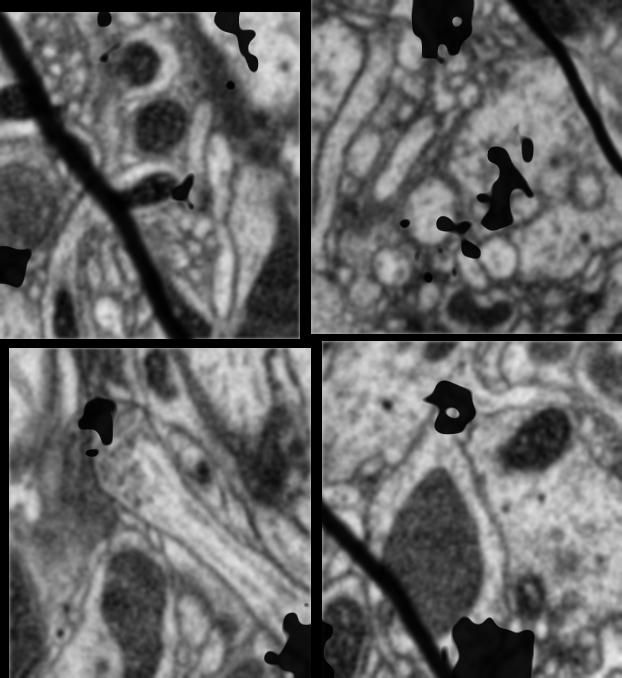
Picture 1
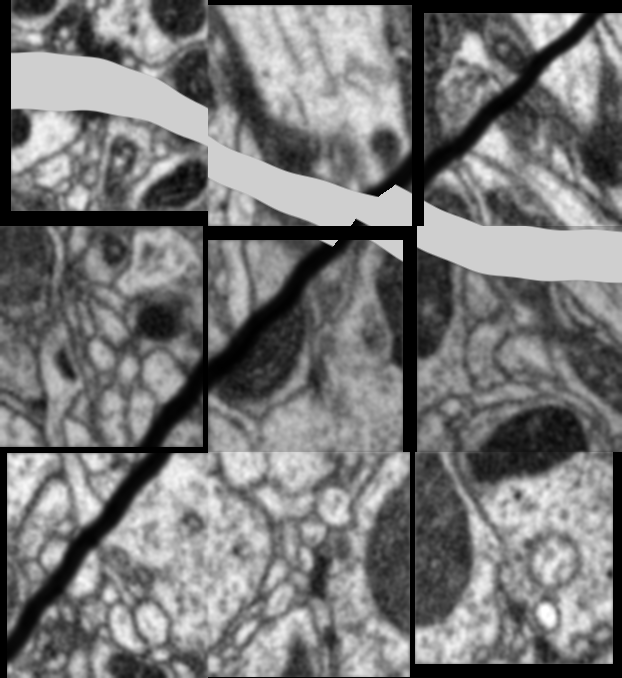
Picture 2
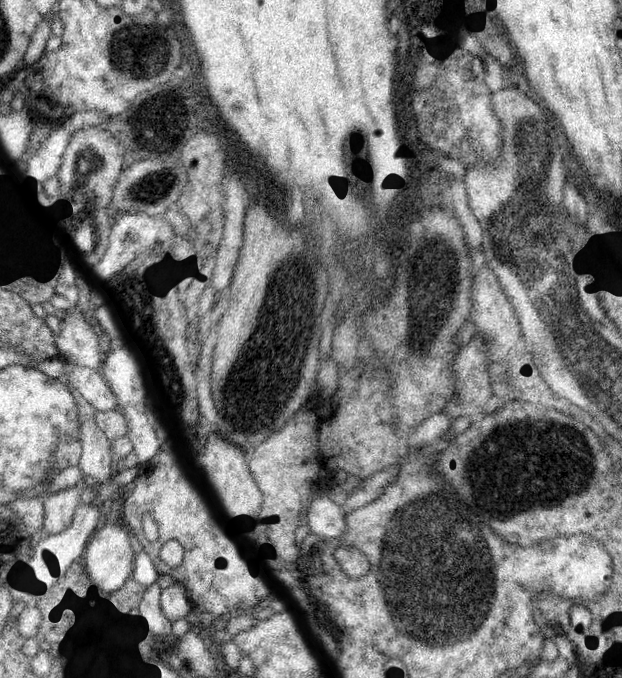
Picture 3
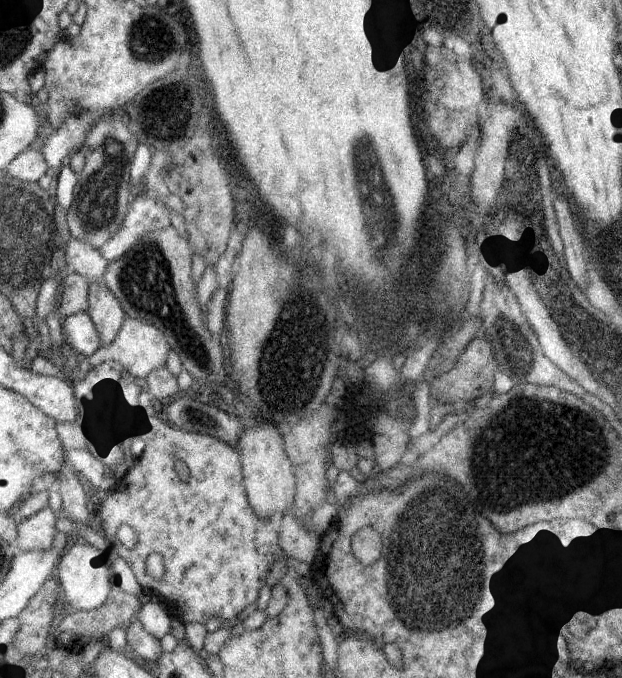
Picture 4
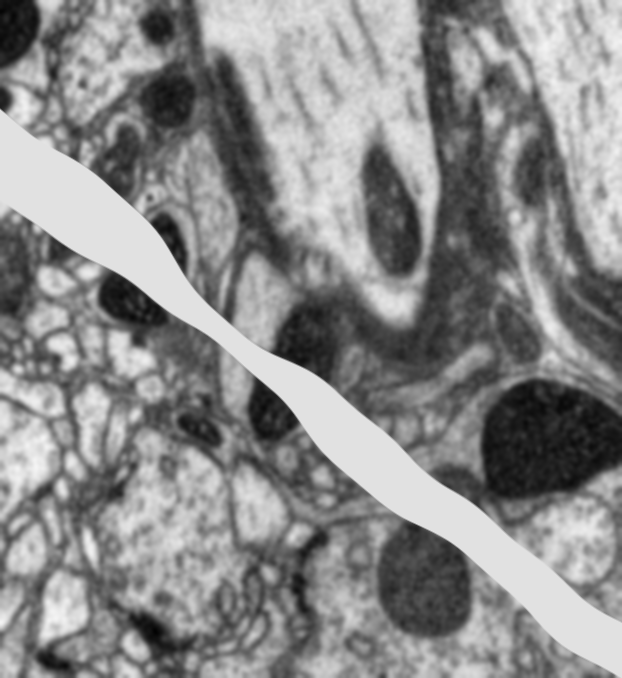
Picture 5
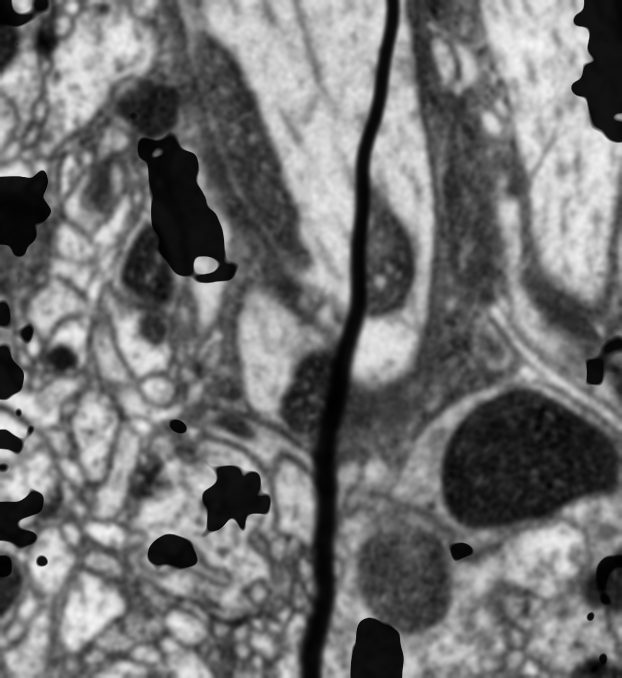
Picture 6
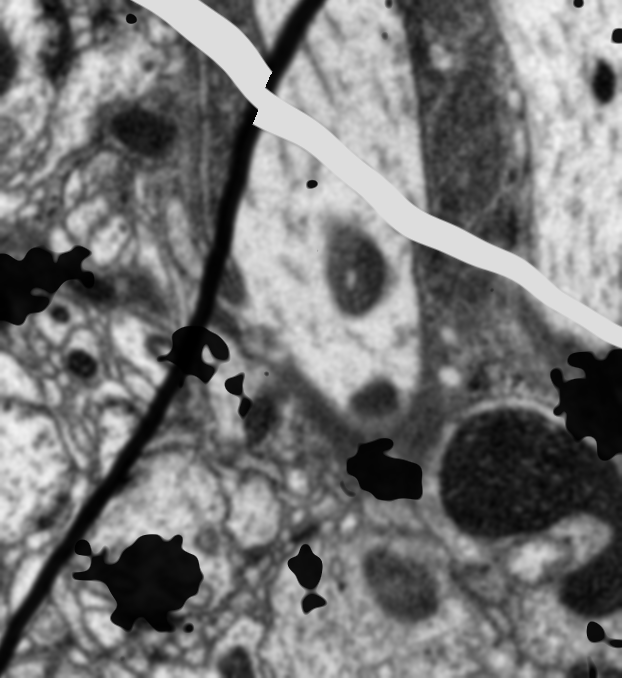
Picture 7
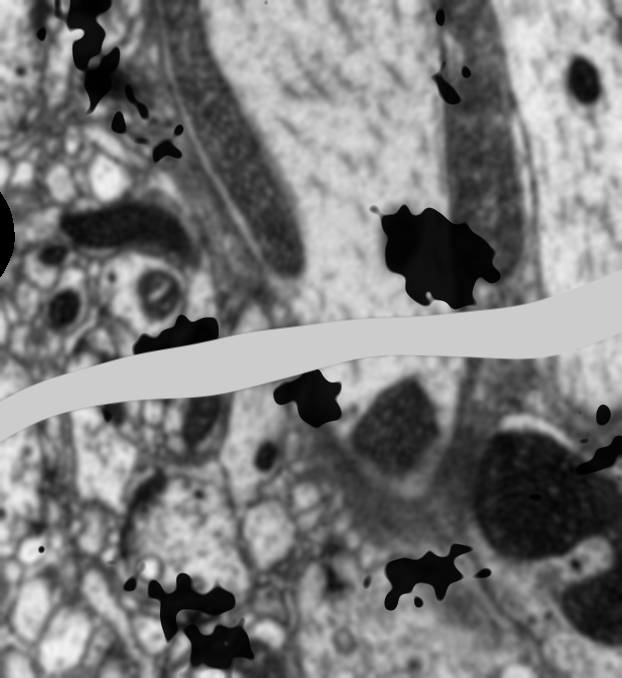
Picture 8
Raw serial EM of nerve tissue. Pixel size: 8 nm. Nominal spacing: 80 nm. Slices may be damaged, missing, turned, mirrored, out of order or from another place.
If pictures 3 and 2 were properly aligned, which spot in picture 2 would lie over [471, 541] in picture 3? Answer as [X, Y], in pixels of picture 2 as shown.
[450, 520]

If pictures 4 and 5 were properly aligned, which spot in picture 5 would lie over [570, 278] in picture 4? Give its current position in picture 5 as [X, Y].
[572, 275]

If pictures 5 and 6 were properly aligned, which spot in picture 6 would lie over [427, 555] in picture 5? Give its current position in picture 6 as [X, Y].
[410, 548]

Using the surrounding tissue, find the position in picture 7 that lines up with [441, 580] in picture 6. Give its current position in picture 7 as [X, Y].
[435, 577]

